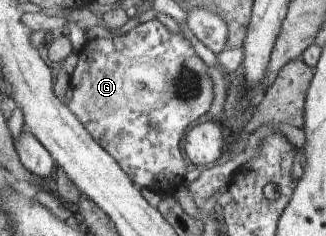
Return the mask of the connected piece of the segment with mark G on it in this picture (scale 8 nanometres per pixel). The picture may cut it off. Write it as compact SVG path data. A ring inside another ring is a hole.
M157 19L138 25L129 33L113 39L95 39L86 42L82 49L78 52L78 62L74 72L70 75L69 87L72 91L72 97L69 102L69 108L79 117L84 127L100 142L100 145L107 149L116 161L131 175L131 178L140 185L141 188L148 188L156 192L161 197L169 197L177 185L182 185L184 175L188 171L189 161L186 155L182 153L182 137L186 127L192 121L198 121L202 115L206 115L212 107L215 100L214 80L210 77L206 63L196 55L194 47L190 45L190 41L184 37L184 34L170 33L168 27L164 23L160 23Z

